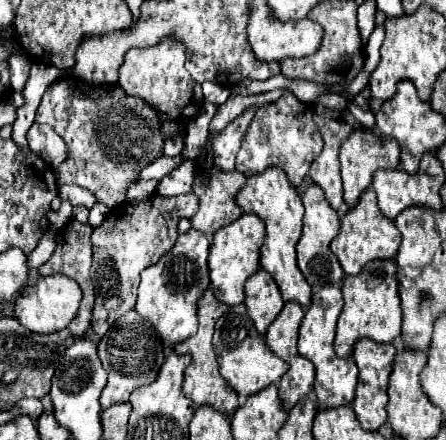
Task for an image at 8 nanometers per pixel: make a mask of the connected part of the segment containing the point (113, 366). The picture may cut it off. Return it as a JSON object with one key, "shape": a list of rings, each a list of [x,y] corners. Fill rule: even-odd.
{"shape":[[[129,311],[127,315],[119,317],[113,323],[113,327],[109,329],[109,333],[101,337],[101,343],[97,345],[97,349],[99,349],[99,359],[103,363],[103,369],[109,373],[109,381],[99,399],[103,409],[107,409],[115,403],[129,401],[129,395],[137,387],[153,383],[153,379],[157,377],[157,371],[161,369],[161,365],[165,361],[163,345],[161,345],[157,331],[153,329],[153,325],[147,319],[137,315],[137,311]]]}

